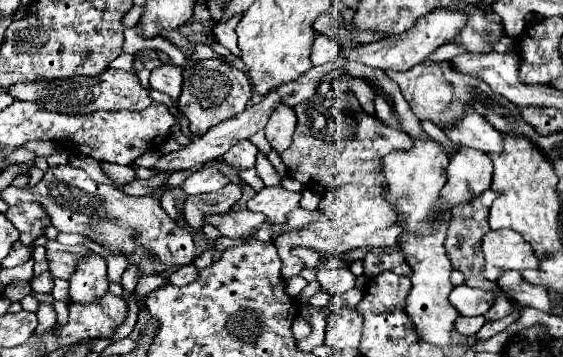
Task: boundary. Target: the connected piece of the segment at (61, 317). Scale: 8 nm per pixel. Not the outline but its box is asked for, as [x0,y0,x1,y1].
[53,300,69,330]

